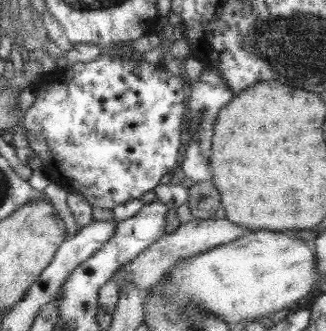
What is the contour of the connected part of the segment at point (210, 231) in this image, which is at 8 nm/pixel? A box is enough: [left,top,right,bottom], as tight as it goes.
[113,217,249,290]

